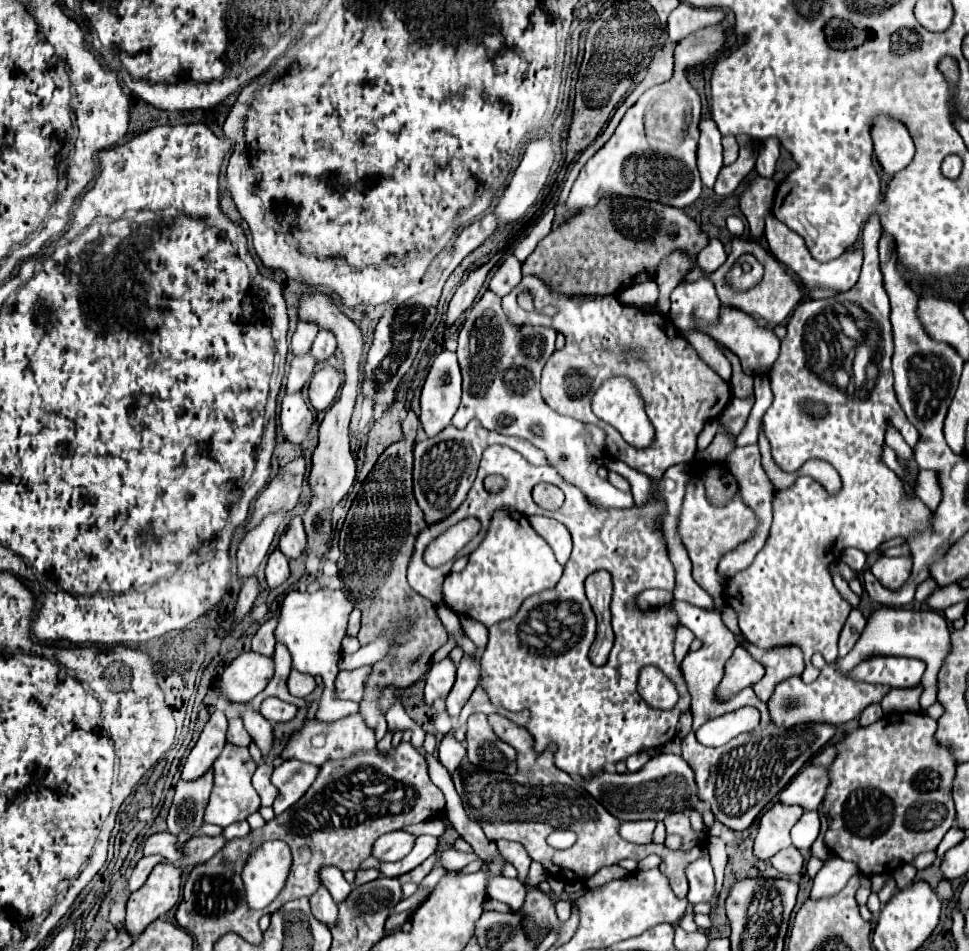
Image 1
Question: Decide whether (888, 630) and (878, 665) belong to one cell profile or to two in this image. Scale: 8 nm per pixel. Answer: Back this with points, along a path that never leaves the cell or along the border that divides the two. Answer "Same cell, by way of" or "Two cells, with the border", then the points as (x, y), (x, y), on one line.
Two cells, with the border (847, 673), (851, 672), (862, 660), (866, 660), (870, 656), (902, 656), (903, 658), (913, 658), (925, 662), (926, 671), (921, 679), (921, 684)

